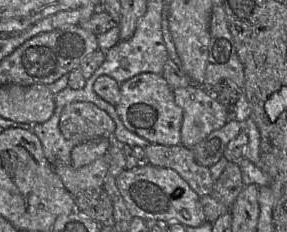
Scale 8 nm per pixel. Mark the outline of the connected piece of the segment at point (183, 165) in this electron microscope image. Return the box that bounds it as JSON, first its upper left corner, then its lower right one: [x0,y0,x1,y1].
[144,143,215,197]

